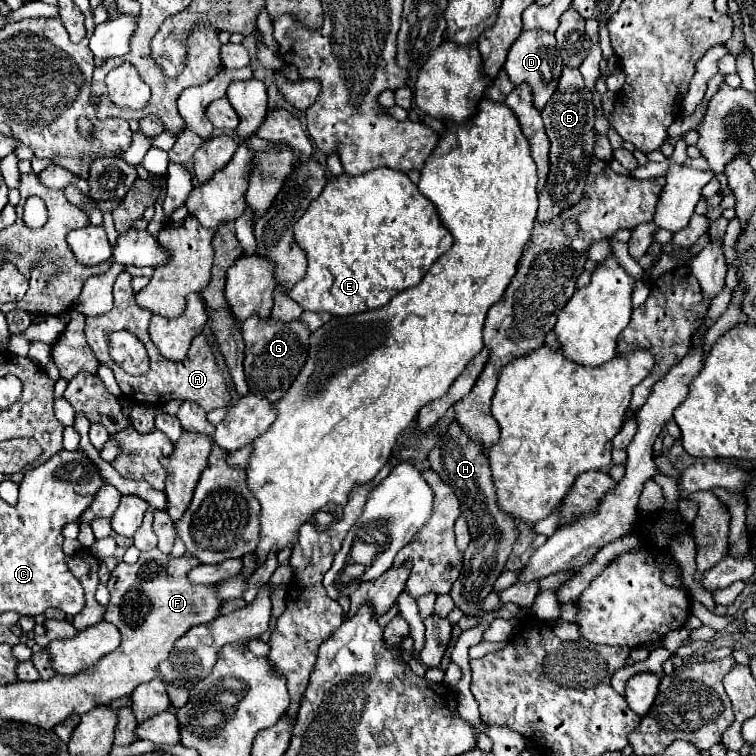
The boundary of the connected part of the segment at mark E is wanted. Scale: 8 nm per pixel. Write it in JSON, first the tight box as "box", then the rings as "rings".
{"box":[289,167,453,315],"rings":[[[377,167],[365,175],[359,175],[359,177],[351,177],[347,173],[339,175],[339,177],[331,177],[325,185],[325,189],[321,191],[321,195],[309,205],[309,209],[305,211],[305,215],[295,223],[295,241],[297,245],[305,251],[307,255],[307,261],[309,261],[309,267],[307,267],[307,275],[289,291],[289,297],[299,303],[305,311],[327,311],[331,315],[355,315],[355,313],[363,313],[363,311],[369,311],[369,309],[379,309],[383,307],[387,301],[391,301],[391,297],[395,297],[397,293],[401,293],[403,289],[409,289],[409,287],[415,287],[423,275],[429,271],[429,267],[443,255],[451,249],[453,245],[453,239],[451,239],[451,233],[445,229],[445,225],[441,223],[439,215],[437,215],[437,209],[433,207],[433,203],[423,197],[417,189],[415,183],[411,183],[411,179],[401,173],[401,171],[393,171],[389,167]]]}

